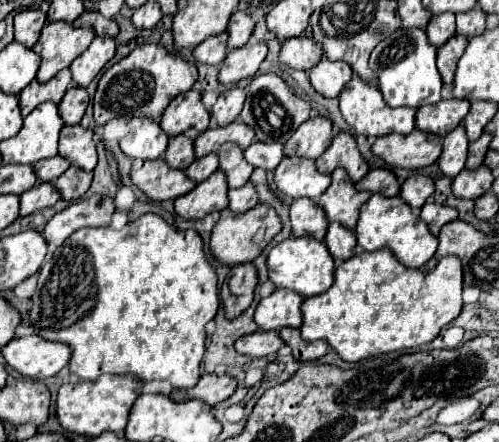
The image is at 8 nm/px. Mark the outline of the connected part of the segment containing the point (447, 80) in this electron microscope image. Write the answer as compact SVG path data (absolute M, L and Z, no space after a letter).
M453 35L443 47L437 49L437 69L443 77L445 85L453 85L453 75L457 69L457 61L461 59L465 47L467 47L465 35Z

